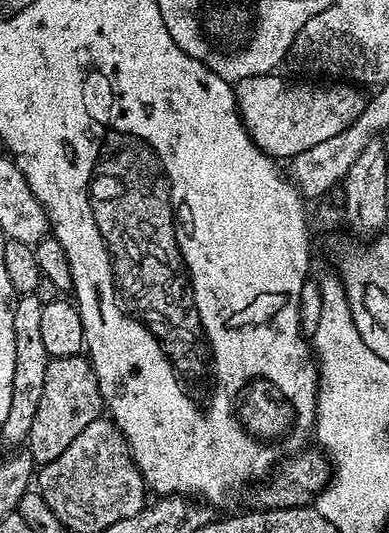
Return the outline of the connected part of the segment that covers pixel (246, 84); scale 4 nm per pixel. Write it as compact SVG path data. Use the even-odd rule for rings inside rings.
M279 73L245 77L235 87L235 106L239 108L239 116L243 119L245 129L262 151L276 161L289 161L297 157L297 153L305 153L305 149L313 149L313 145L321 145L321 141L329 141L329 137L337 137L337 133L345 133L357 117L365 109L367 99L358 86L346 81L307 81L311 83L294 83L291 79L282 79Z

